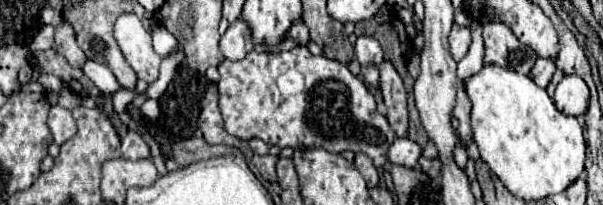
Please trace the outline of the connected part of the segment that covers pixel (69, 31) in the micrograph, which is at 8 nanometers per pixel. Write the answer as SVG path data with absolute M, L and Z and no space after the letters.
M61 21L59 25L55 25L55 41L53 47L67 59L67 63L71 63L71 67L83 67L87 57L83 55L83 51L79 49L77 41L75 41L75 31L67 21Z

